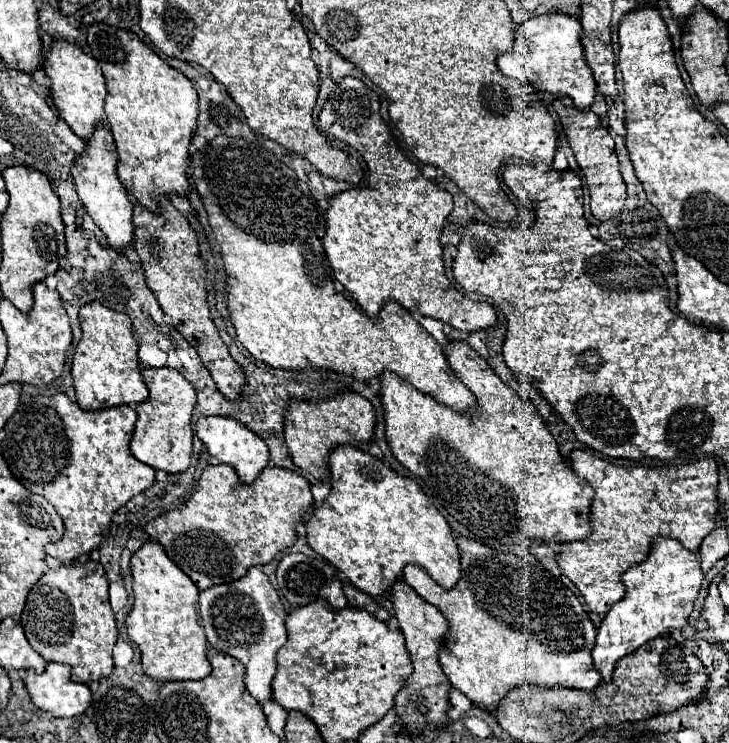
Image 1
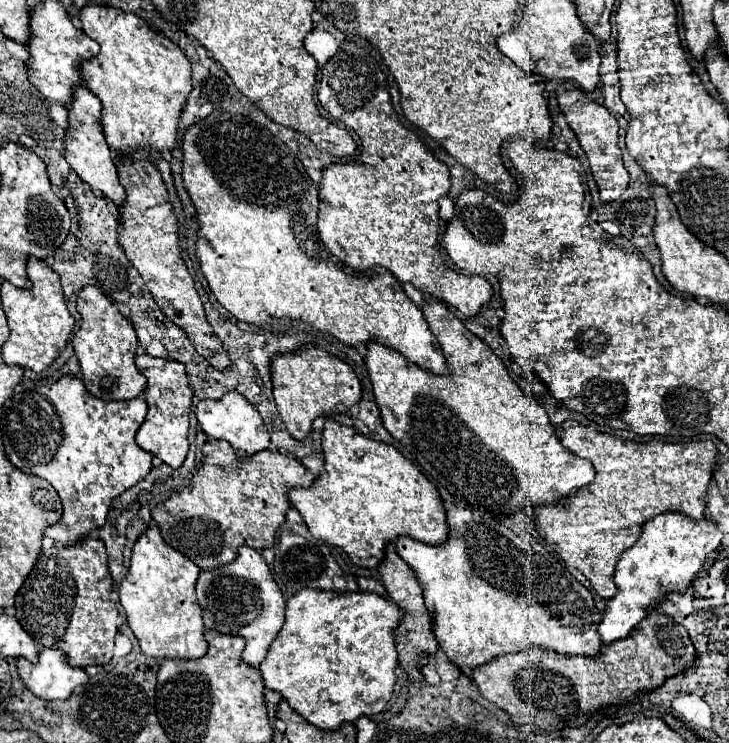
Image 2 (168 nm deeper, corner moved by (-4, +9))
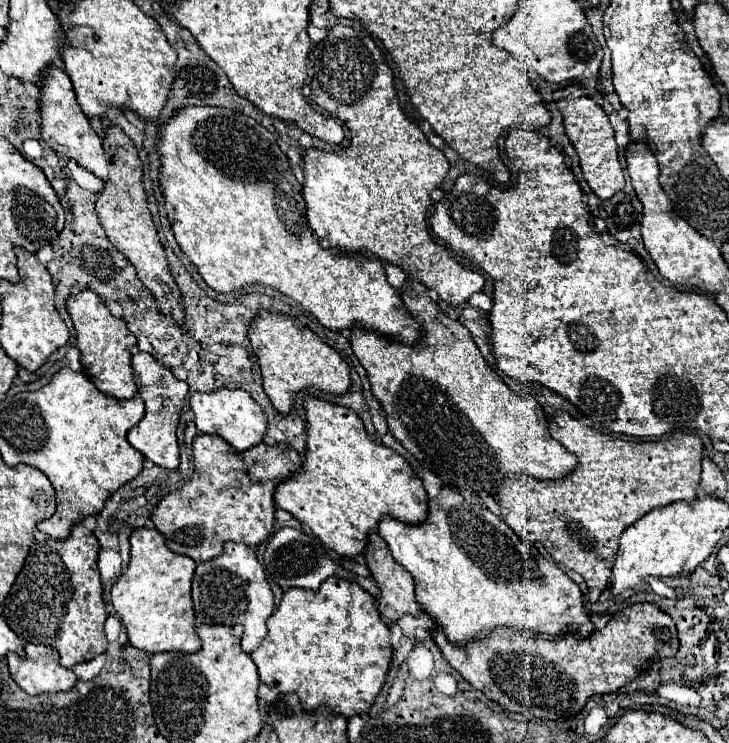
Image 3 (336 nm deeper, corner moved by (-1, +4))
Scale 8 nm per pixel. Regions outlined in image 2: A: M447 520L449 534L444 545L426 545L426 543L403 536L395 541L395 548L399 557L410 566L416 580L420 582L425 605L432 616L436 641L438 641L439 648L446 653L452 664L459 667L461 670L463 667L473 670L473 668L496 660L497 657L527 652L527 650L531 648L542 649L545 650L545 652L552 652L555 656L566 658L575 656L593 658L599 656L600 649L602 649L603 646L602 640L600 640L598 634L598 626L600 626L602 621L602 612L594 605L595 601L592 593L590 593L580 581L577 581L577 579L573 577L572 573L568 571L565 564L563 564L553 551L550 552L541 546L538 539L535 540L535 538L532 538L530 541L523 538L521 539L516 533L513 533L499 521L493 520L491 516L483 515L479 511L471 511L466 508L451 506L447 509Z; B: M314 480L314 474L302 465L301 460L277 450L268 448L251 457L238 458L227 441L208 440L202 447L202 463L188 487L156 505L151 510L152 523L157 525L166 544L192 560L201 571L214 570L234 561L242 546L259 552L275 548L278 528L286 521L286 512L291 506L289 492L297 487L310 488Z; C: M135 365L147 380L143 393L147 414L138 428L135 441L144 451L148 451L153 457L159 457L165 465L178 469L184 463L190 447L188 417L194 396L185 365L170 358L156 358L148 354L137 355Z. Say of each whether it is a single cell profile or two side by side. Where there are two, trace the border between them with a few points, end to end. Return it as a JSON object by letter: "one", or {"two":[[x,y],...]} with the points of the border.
{"A":"one","B":"one","C":"one"}

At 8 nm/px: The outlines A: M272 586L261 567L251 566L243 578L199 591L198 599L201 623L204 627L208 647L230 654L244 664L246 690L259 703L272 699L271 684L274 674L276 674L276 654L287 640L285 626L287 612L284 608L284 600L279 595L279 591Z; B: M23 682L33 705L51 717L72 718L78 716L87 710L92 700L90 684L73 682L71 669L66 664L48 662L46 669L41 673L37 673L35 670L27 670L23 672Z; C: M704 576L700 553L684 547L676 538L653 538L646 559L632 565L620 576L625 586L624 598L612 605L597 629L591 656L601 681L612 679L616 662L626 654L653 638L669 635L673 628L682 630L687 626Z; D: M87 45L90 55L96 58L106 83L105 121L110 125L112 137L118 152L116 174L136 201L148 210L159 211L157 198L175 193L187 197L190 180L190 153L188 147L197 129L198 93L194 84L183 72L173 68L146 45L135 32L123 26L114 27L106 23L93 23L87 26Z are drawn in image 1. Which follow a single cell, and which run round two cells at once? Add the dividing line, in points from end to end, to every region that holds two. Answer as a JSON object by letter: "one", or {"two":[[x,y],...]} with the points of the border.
{"A":"one","B":"one","C":"one","D":"one"}

